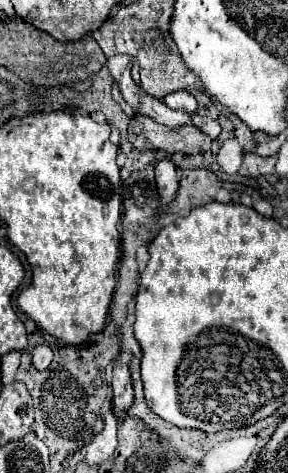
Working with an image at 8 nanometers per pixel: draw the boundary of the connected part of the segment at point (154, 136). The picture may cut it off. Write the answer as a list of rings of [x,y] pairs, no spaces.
[[[139,113],[129,123],[129,141],[139,151],[161,149],[171,155],[173,153],[195,155],[205,153],[211,147],[209,135],[205,135],[191,123],[177,129],[169,129],[165,125],[155,123],[151,117]]]

